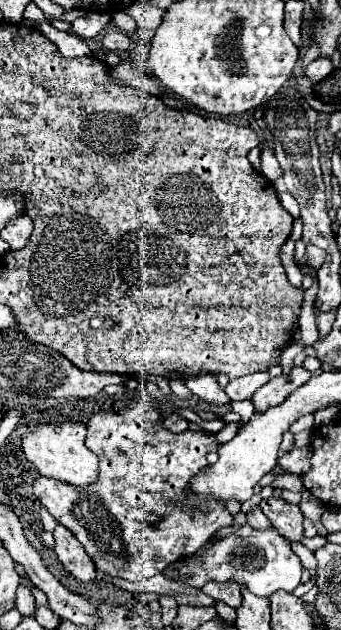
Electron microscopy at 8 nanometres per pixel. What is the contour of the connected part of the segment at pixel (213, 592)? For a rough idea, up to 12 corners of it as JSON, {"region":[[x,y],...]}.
{"region":[[208,581],[202,591],[230,607],[242,603],[234,583]]}

